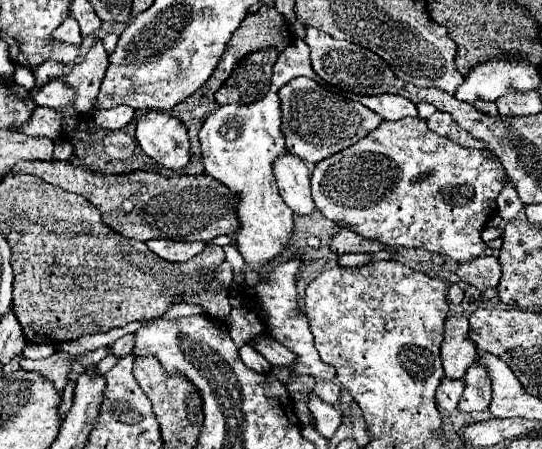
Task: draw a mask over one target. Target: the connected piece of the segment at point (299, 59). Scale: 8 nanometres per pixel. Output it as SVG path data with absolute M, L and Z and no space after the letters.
M295 41L283 53L279 53L273 67L273 85L263 99L249 105L221 105L205 119L199 131L205 171L241 197L237 209L237 215L241 219L237 249L243 259L255 267L255 271L261 271L261 263L273 259L287 249L293 231L293 211L281 201L277 193L271 163L273 159L277 159L277 155L287 151L281 133L281 109L277 91L287 81L299 75L321 81L311 67L309 45L303 41Z

